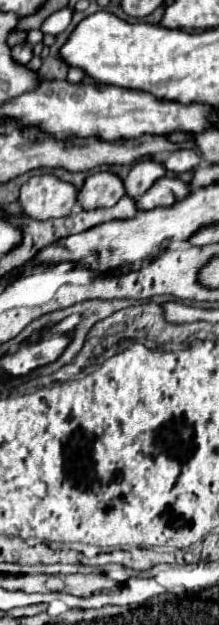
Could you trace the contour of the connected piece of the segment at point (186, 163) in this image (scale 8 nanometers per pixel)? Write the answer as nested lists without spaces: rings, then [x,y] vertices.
[[[179,148],[169,154],[165,160],[165,168],[171,172],[189,172],[201,162],[201,156],[195,148]]]

